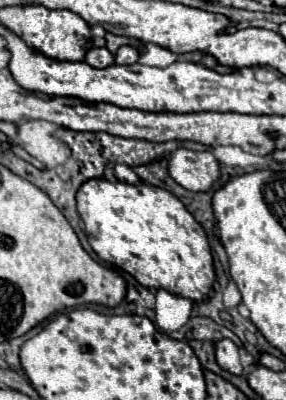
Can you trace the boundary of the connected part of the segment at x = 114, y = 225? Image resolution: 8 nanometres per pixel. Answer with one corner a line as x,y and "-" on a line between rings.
94,178
94,180
86,180
78,188
76,204
78,204
78,214
86,226
84,230
88,242
102,262
110,262
112,266
132,274
146,288
156,288
156,290
164,288
192,302
200,302
208,296
208,290
216,280
208,238
202,226
194,220
194,216
184,208
184,204
174,194
144,182
126,184
120,180

